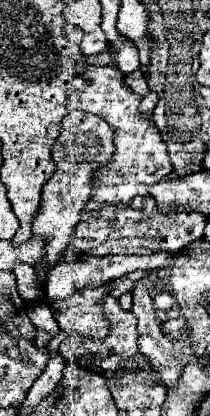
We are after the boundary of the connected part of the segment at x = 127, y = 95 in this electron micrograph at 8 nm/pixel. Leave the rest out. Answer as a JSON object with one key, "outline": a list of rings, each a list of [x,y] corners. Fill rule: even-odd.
{"outline":[[[91,65],[83,73],[75,75],[67,83],[67,89],[69,89],[67,95],[69,107],[95,115],[103,113],[103,119],[111,123],[111,127],[115,129],[115,153],[111,161],[95,173],[97,191],[89,199],[85,211],[99,211],[103,207],[101,203],[129,205],[135,195],[147,195],[151,185],[159,183],[163,177],[167,177],[173,171],[167,145],[163,143],[159,129],[155,127],[155,123],[137,115],[141,95],[133,93],[125,85],[123,73],[119,69],[111,65]]]}

